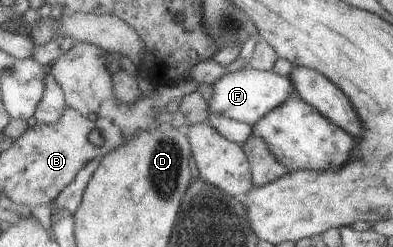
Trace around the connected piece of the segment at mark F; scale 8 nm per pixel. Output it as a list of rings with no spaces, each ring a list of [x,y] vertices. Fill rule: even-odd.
[[[250,64],[237,72],[225,75],[213,87],[215,87],[215,97],[209,103],[210,115],[221,113],[225,117],[247,122],[251,125],[257,125],[273,109],[281,107],[283,101],[287,101],[291,95],[297,94],[293,83],[289,81],[289,76],[283,77],[273,70],[258,70]]]

